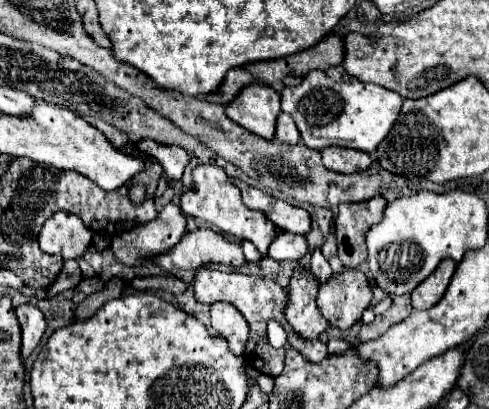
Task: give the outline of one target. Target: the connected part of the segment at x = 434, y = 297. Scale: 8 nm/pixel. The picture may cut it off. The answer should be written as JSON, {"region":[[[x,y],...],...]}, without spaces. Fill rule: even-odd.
{"region":[[[442,260],[436,272],[432,272],[432,276],[428,276],[428,280],[424,280],[424,284],[416,288],[416,292],[410,292],[414,310],[432,308],[440,300],[440,296],[444,296],[454,270],[456,270],[454,260]]]}

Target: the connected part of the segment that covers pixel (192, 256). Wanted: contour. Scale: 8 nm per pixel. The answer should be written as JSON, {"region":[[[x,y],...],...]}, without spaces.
{"region":[[[196,228],[184,234],[184,240],[168,252],[168,256],[160,256],[154,264],[182,270],[198,270],[206,264],[226,264],[226,266],[240,266],[246,258],[242,254],[240,244],[230,242],[220,232],[212,228]]]}

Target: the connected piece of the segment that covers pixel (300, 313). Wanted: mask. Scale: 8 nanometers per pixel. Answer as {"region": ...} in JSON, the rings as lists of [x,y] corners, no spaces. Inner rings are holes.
{"region":[[[294,270],[288,286],[290,302],[286,306],[286,320],[306,340],[318,338],[320,332],[326,330],[328,320],[320,316],[320,310],[316,308],[316,294],[318,294],[320,282],[310,270]]]}

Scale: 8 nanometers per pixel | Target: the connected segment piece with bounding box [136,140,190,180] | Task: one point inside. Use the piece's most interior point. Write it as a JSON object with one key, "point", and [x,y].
{"point":[173,158]}

